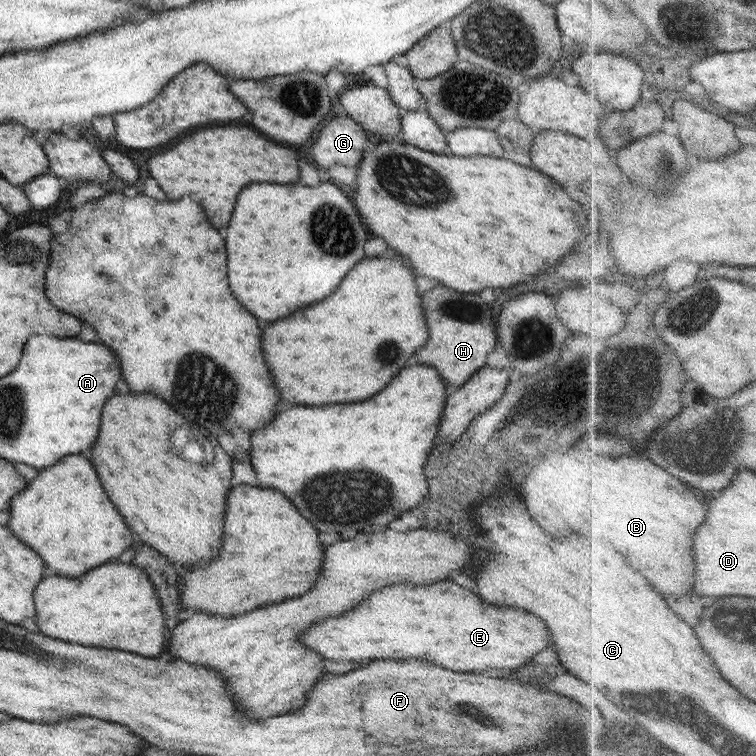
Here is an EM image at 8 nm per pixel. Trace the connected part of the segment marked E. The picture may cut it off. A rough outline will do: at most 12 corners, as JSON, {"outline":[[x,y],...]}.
{"outline":[[454,582],[400,584],[320,619],[328,660],[514,670],[540,618]]}

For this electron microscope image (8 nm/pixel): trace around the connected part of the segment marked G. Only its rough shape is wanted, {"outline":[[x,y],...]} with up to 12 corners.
{"outline":[[346,115],[320,130],[310,156],[324,168],[362,161],[368,132]]}

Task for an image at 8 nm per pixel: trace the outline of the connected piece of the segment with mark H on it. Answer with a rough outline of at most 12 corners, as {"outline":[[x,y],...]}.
{"outline":[[444,285],[422,293],[416,352],[462,386],[497,346],[490,306]]}

